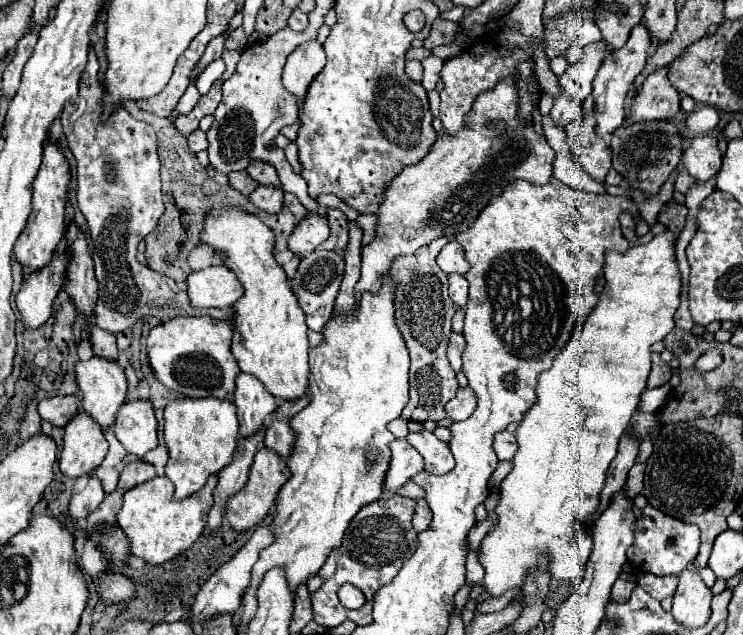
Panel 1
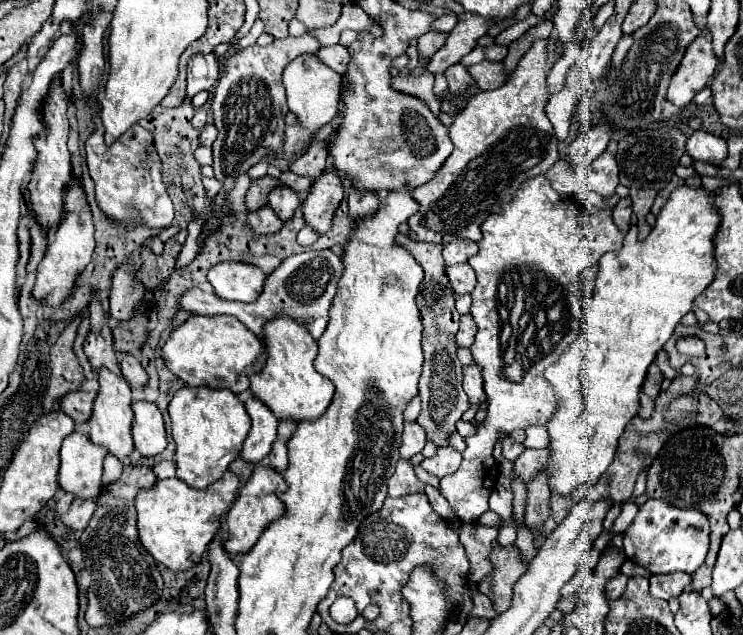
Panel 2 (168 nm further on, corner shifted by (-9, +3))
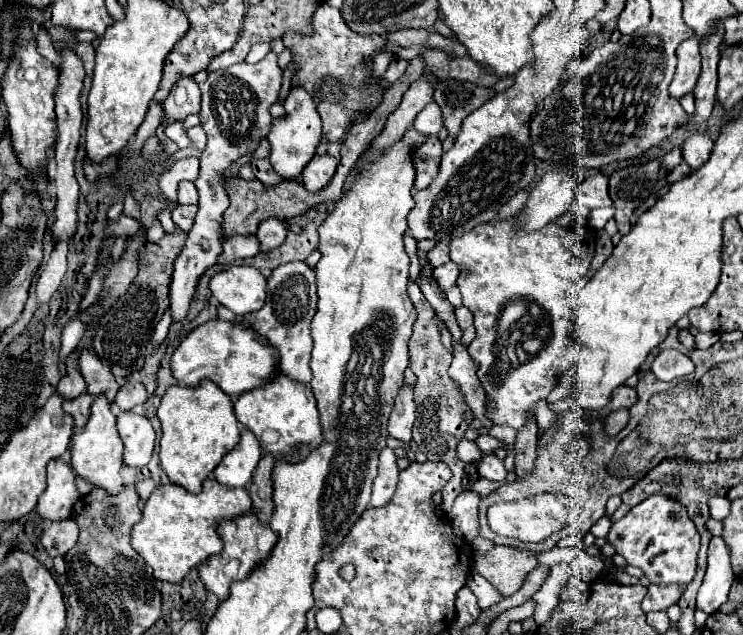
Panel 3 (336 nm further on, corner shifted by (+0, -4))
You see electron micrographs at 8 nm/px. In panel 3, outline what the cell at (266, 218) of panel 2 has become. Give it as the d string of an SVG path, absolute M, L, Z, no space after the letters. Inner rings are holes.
M230 237L226 243L222 243L224 251L218 255L218 265L230 265L234 259L246 259L254 257L258 253L258 239L252 237Z

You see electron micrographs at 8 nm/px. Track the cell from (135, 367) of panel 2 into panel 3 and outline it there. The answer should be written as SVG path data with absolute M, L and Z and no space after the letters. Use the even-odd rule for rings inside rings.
M128 379L128 381L120 387L120 391L116 393L116 399L114 399L114 401L118 403L118 407L120 407L122 411L130 411L130 409L134 409L136 405L144 405L144 403L146 403L146 389L144 389L144 385L136 383L134 379Z

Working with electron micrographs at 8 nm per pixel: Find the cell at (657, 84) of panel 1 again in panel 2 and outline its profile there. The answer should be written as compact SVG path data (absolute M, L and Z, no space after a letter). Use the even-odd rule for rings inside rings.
M697 36L687 46L681 64L671 76L667 100L677 108L689 106L693 96L709 84L715 74L715 68L717 58L711 50L711 36Z

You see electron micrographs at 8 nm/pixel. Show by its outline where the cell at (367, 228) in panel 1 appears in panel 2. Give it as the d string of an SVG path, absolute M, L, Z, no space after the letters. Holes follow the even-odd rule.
M399 234L397 242L411 252L411 256L419 262L419 266L425 272L425 278L419 286L419 318L423 322L423 374L419 380L419 396L421 396L421 414L417 418L417 424L425 428L427 434L431 434L431 440L437 446L447 444L447 434L455 430L455 422L463 416L463 412L469 408L467 394L463 390L463 366L457 358L457 346L455 346L455 334L459 330L459 312L455 310L455 292L451 290L451 282L445 274L445 262L443 262L443 246L441 244L425 244L425 242L411 242L407 236Z

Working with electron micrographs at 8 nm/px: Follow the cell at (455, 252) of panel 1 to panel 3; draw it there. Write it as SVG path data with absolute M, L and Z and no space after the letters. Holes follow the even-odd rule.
M438 243L434 249L430 249L428 251L428 261L432 263L432 267L438 267L438 265L444 265L446 261L450 261L448 245L446 243Z

